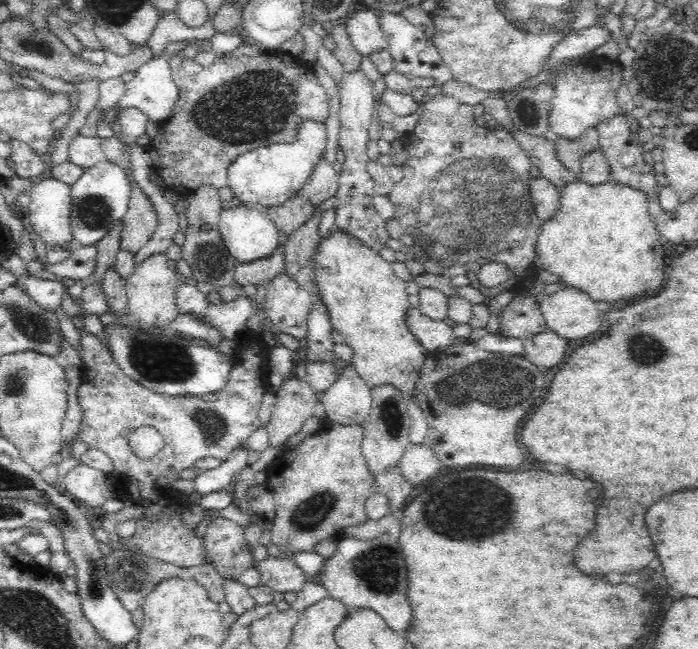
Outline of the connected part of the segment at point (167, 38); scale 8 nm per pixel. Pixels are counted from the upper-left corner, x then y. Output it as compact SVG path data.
M170 14L168 18L159 18L147 43L152 49L153 56L160 58L172 42L178 42L178 40L192 41L193 39L208 41L214 35L214 31L213 23L211 23L208 16L202 27L199 26L194 30L190 30L181 24L176 14Z

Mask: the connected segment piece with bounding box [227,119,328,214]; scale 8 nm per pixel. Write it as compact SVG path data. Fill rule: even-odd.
M314 119L302 120L294 140L289 143L276 143L270 146L255 148L234 160L227 172L230 190L234 200L243 208L258 209L264 214L273 209L283 208L294 201L307 188L310 174L323 158L322 152L328 142L326 125Z

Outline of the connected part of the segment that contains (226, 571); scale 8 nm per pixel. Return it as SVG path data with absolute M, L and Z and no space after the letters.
M220 516L210 520L201 543L205 562L223 580L237 581L245 570L253 568L253 556L243 527L232 520Z

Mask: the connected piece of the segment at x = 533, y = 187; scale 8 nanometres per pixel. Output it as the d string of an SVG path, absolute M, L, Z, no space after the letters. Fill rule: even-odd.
M543 177L531 179L529 194L536 209L537 218L542 224L551 220L558 212L561 192L554 188L548 180Z

